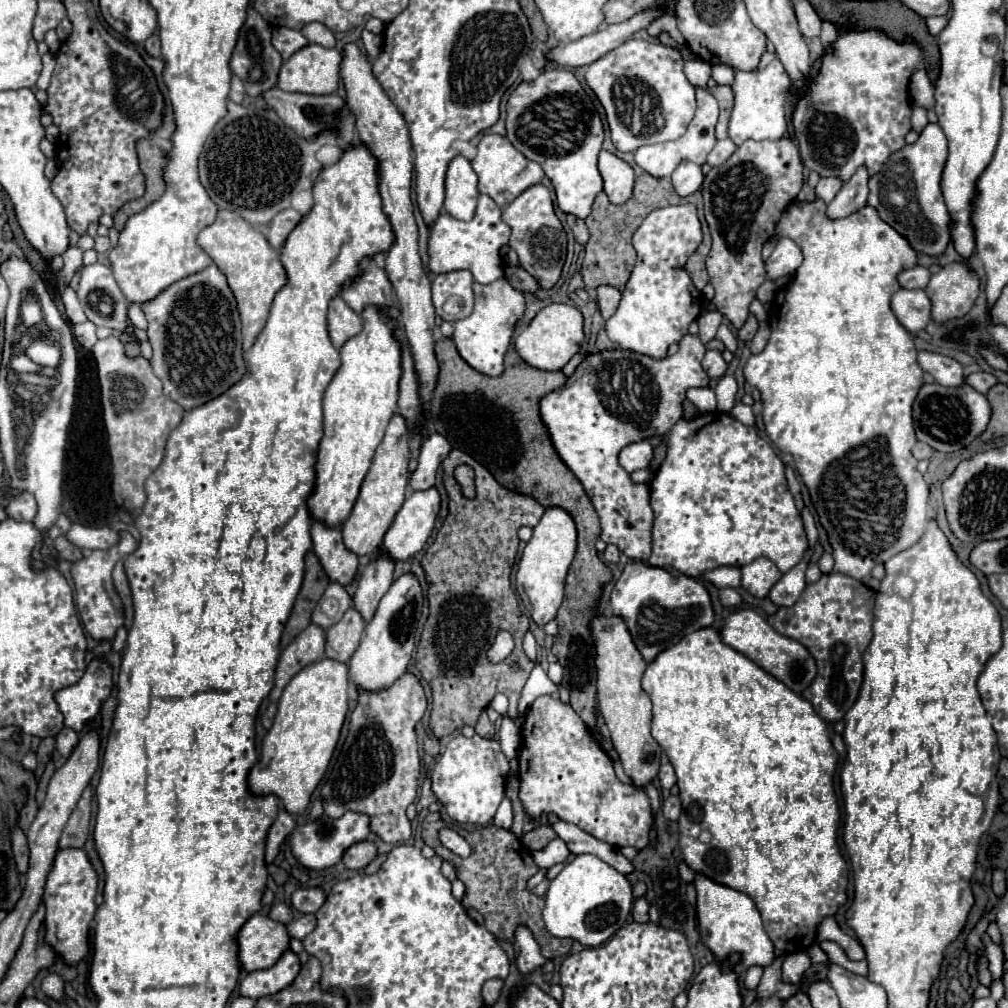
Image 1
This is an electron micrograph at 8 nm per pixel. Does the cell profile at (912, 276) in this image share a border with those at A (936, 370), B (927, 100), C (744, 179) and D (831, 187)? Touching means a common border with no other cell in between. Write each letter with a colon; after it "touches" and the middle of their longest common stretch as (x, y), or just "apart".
A: apart
B: apart
C: apart
D: apart

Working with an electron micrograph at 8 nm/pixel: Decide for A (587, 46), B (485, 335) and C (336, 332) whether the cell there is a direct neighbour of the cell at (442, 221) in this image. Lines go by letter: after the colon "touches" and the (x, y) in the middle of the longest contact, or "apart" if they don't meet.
A: apart
B: touches (489, 282)
C: apart

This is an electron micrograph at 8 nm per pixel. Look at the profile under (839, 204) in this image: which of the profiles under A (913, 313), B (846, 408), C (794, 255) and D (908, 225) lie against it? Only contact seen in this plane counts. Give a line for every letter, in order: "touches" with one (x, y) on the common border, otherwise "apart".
A: apart
B: touches (843, 216)
C: apart
D: touches (868, 189)

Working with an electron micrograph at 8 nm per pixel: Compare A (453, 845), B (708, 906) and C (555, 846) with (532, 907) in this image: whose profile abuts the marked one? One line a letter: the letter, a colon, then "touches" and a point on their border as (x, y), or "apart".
A: touches (451, 850)
B: apart
C: touches (534, 861)

